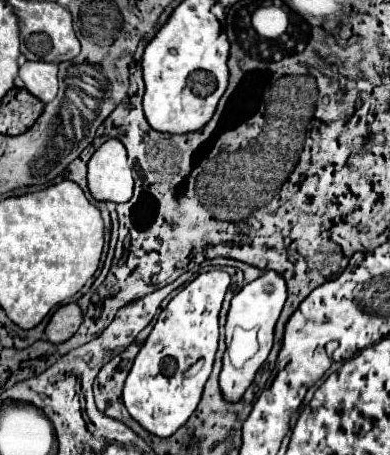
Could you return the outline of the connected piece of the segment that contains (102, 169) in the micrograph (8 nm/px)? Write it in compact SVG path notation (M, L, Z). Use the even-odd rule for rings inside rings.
M105 141L89 161L89 191L97 201L125 203L133 195L133 175L121 141Z

